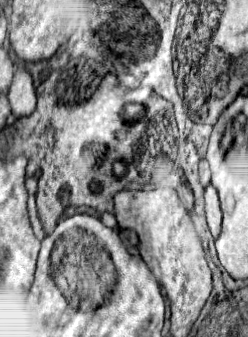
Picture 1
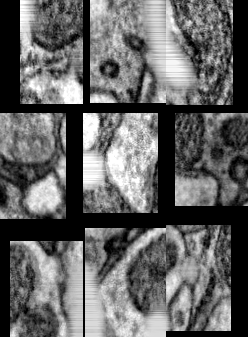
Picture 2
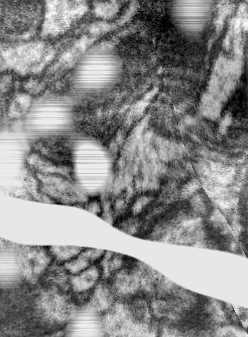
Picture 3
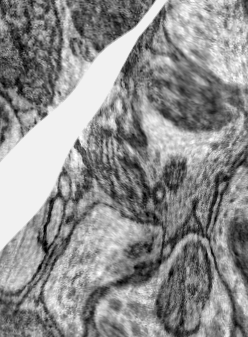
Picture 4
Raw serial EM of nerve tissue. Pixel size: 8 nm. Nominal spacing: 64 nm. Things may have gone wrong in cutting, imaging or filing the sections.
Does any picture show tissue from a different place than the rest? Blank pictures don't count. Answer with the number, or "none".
3

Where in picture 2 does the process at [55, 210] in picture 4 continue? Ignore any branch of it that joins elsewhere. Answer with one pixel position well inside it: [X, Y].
[180, 310]

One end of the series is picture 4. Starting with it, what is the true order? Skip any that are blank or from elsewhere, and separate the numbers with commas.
4, 1, 2

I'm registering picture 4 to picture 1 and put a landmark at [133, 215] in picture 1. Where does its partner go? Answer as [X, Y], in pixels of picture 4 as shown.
[146, 249]

